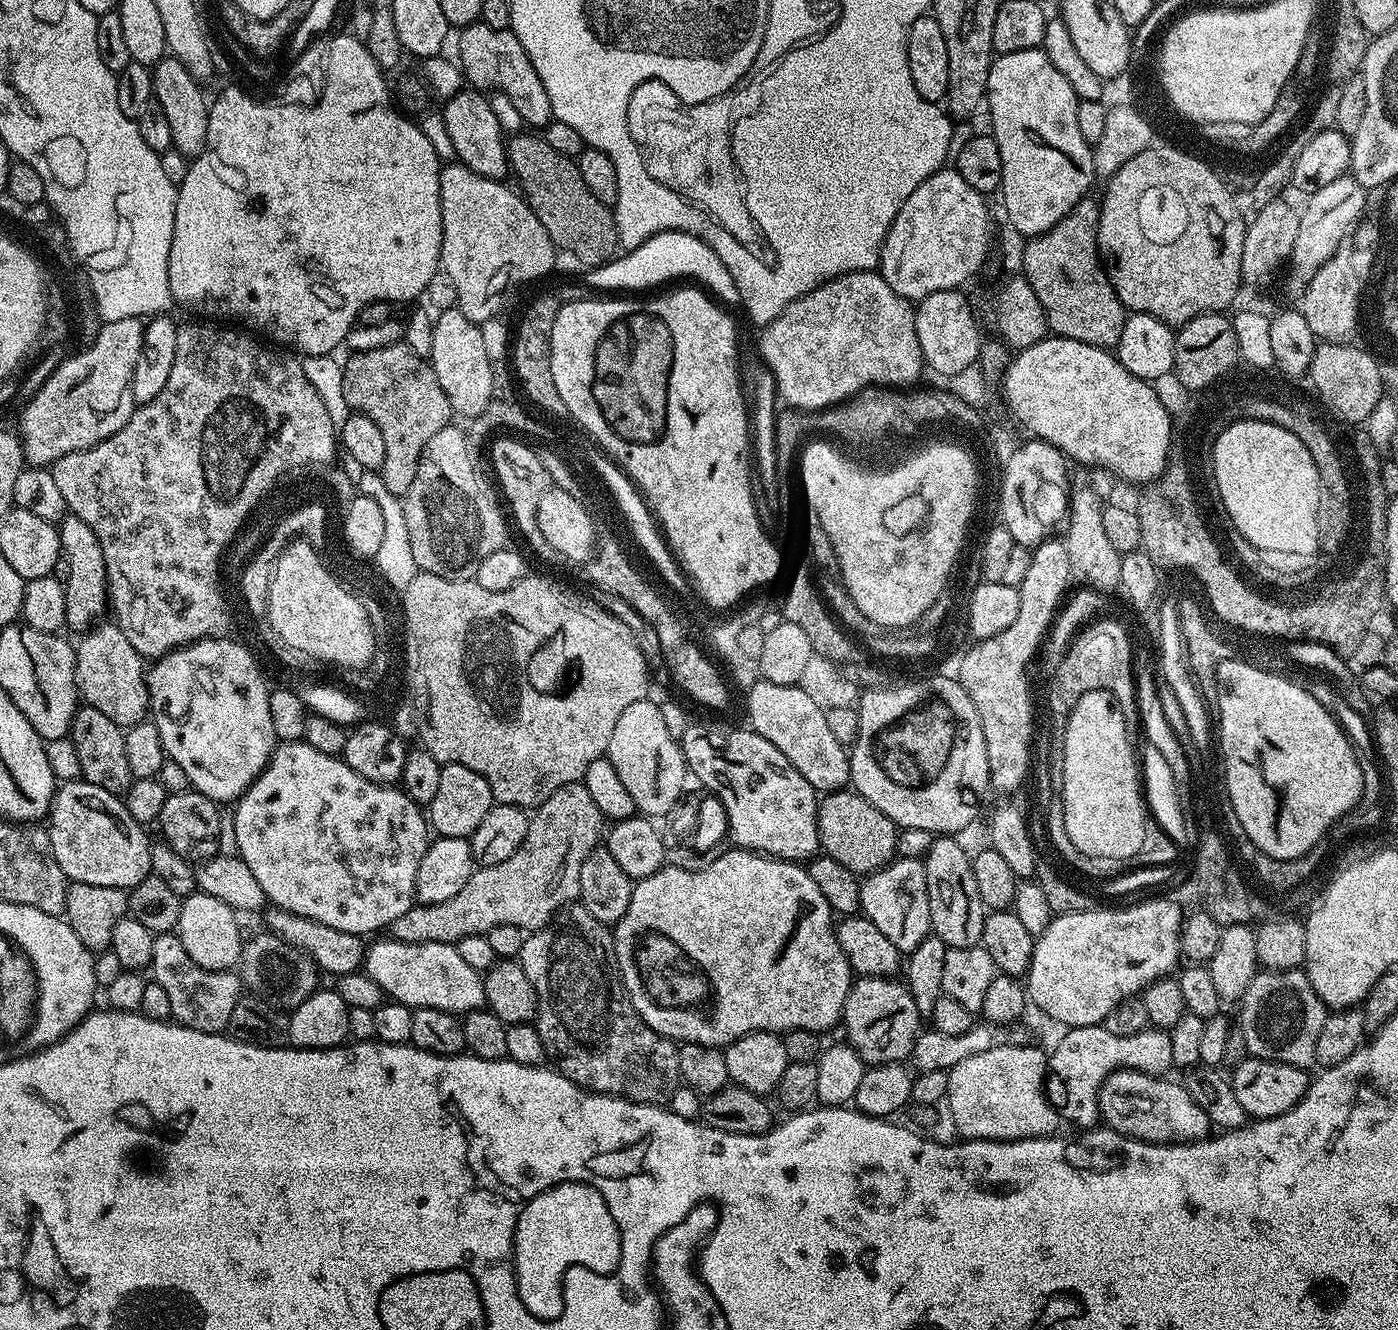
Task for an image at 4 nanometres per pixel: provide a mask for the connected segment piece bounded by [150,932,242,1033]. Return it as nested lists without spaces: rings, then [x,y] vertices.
[[[161,932],[154,942],[154,954],[150,965],[151,979],[166,995],[170,997],[171,1019],[177,1024],[186,1026],[190,1030],[202,1030],[203,1032],[223,1033],[228,1028],[230,1014],[234,1014],[234,1006],[240,1001],[242,995],[242,981],[235,971],[219,972],[218,970],[202,970],[190,954],[186,954],[186,946],[182,946],[180,937],[175,932]]]

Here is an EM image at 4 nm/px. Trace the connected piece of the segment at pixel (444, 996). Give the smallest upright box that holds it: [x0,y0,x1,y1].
[362,938,485,1014]

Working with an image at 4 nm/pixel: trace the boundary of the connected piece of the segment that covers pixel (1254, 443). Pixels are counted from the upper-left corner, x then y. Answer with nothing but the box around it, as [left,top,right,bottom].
[1210,420,1320,552]

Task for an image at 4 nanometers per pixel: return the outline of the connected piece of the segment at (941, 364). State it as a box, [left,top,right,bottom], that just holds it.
[914,288,980,376]

